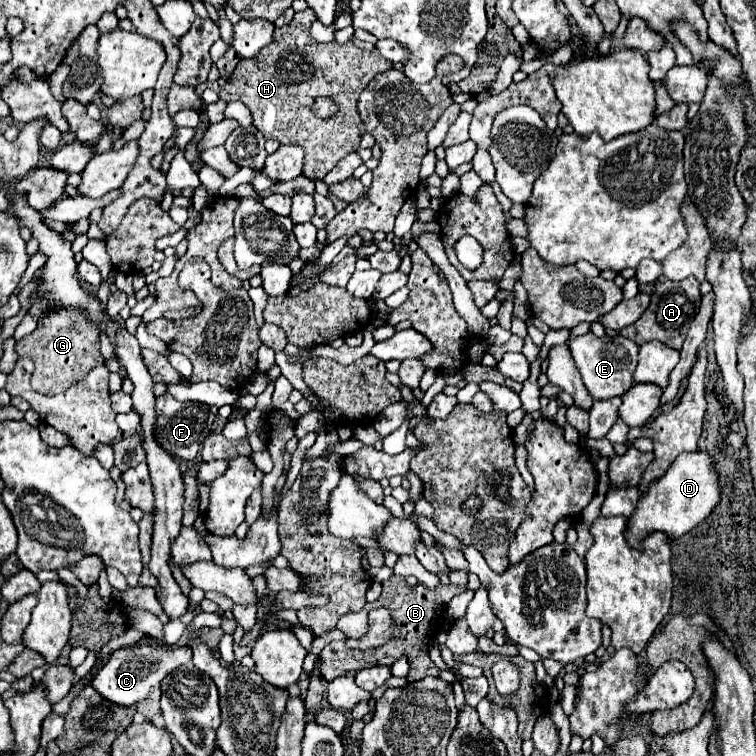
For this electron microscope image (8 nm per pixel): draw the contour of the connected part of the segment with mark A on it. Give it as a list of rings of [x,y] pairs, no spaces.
[[[660,276],[658,280],[654,280],[652,284],[652,294],[650,294],[650,306],[646,308],[644,316],[640,316],[638,322],[618,330],[618,334],[630,338],[632,342],[636,342],[638,346],[650,342],[650,340],[660,340],[662,344],[680,350],[682,342],[686,338],[686,332],[694,320],[694,316],[698,314],[698,304],[700,304],[700,282],[690,276],[682,282],[672,282],[666,280],[664,276]]]

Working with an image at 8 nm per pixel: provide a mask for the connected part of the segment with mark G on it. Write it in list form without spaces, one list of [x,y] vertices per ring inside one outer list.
[[[56,308],[44,312],[32,334],[16,342],[18,356],[28,356],[34,362],[32,388],[40,394],[62,394],[72,384],[82,380],[92,368],[102,366],[104,358],[100,354],[98,328],[88,320],[82,308]]]

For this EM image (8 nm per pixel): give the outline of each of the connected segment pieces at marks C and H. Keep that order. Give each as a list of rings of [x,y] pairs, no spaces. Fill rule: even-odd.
[[[144,636],[140,640],[140,646],[136,650],[128,650],[128,648],[120,648],[116,650],[108,664],[100,668],[98,676],[94,676],[94,690],[108,702],[112,704],[118,704],[118,706],[124,706],[124,708],[130,708],[138,702],[142,702],[150,690],[154,686],[158,686],[162,682],[162,678],[166,674],[170,674],[172,670],[180,668],[182,664],[190,662],[190,656],[192,652],[184,646],[184,648],[178,648],[178,650],[162,650],[162,648],[148,648],[146,642],[152,640],[150,636]]]
[[[306,8],[296,12],[290,24],[274,28],[272,42],[262,48],[258,56],[240,60],[232,78],[220,92],[220,98],[226,102],[240,100],[246,104],[252,112],[252,124],[264,134],[264,138],[302,146],[306,150],[302,174],[310,180],[324,178],[330,168],[360,146],[360,138],[366,130],[356,112],[358,96],[376,74],[392,68],[388,60],[382,60],[378,50],[362,50],[350,42],[316,42],[310,36],[310,26],[315,20],[312,8]],[[316,96],[334,96],[340,106],[338,114],[330,120],[314,118],[310,104]]]

